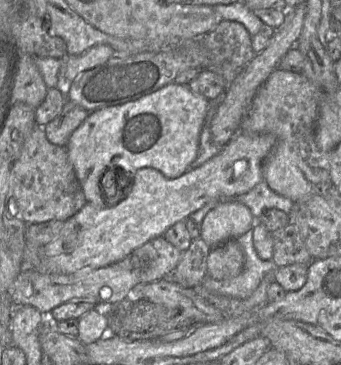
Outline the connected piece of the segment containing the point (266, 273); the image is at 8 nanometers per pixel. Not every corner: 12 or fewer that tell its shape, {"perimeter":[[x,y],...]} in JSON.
{"perimeter":[[253,228],[237,241],[245,257],[241,273],[225,280],[206,274],[207,293],[241,299],[246,309],[267,303],[278,267],[262,260]]}

